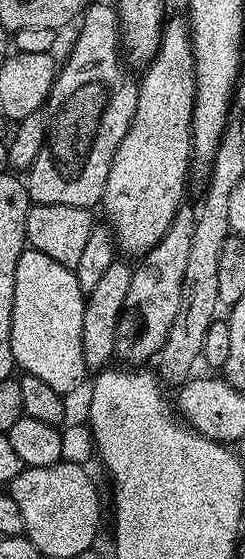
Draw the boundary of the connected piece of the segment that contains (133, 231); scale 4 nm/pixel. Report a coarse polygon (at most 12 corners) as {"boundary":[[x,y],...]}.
{"boundary":[[163,25],[102,193],[117,249],[141,256],[186,194],[194,49]]}

